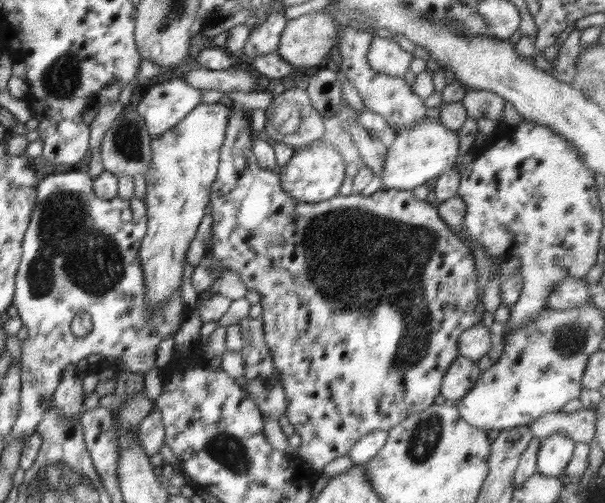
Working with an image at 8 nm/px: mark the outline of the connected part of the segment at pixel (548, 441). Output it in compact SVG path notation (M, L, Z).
M564 433L550 435L542 441L537 456L537 473L549 477L562 476L572 458L576 443Z

